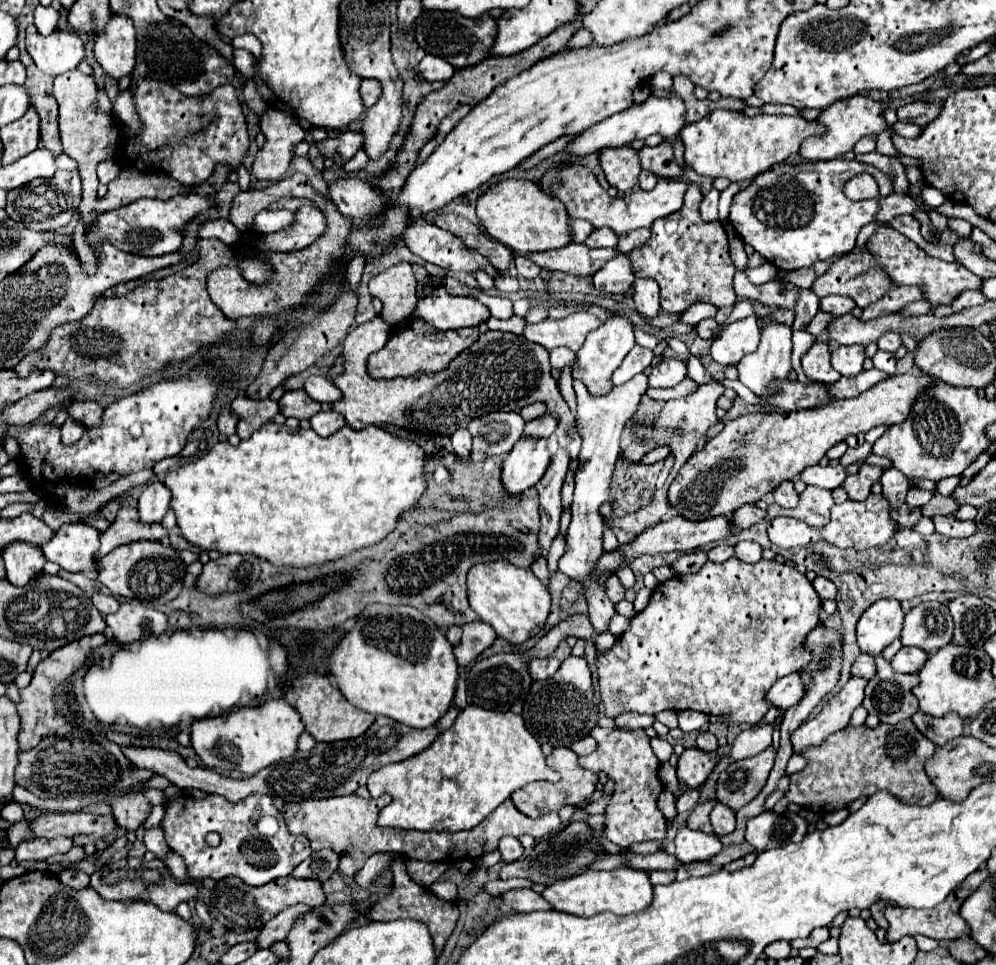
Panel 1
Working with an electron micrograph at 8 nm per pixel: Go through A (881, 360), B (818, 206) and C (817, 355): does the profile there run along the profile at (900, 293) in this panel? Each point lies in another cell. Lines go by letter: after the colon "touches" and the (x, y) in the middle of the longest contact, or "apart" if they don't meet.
A: apart
B: apart
C: apart

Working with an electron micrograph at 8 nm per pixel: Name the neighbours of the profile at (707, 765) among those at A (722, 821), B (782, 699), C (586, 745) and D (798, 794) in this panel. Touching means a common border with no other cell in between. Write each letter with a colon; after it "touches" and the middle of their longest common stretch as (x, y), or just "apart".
A: apart
B: apart
C: apart
D: apart

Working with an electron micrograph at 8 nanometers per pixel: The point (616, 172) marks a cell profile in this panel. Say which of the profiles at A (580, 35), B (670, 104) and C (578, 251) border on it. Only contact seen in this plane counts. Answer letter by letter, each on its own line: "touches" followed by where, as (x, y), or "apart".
A: apart
B: touches (614, 147)
C: apart

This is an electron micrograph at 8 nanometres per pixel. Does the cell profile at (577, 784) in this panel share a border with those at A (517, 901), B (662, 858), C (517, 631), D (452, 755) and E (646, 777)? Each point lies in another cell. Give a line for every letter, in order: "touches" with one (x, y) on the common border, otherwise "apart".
A: apart
B: apart
C: apart
D: touches (552, 768)
E: touches (585, 767)

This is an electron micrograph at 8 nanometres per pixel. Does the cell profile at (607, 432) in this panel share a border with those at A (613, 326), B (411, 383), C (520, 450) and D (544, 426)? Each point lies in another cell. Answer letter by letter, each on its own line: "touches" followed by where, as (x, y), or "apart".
A: touches (589, 391)
B: touches (580, 446)
C: apart
D: apart

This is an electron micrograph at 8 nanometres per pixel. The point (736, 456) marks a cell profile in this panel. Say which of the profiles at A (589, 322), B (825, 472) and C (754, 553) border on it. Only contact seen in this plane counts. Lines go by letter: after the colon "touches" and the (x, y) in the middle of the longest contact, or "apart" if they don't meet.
A: apart
B: touches (808, 467)
C: apart

